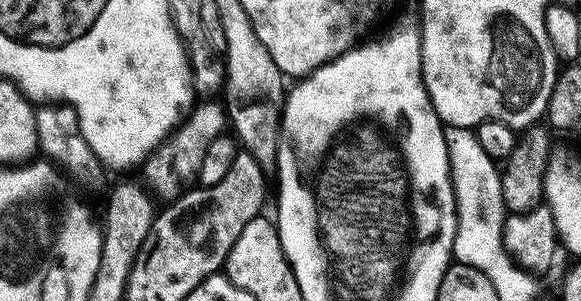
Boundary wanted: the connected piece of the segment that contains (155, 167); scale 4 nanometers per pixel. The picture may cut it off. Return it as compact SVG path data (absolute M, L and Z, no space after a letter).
M216 99L201 100L181 120L175 132L157 146L155 151L148 156L147 161L143 162L144 177L148 180L148 183L146 182L147 188L157 198L160 196L161 202L171 203L175 201L181 193L185 192L199 178L200 168L206 156L207 148L210 147L212 140L218 139L220 134L225 132L225 129L225 106Z

